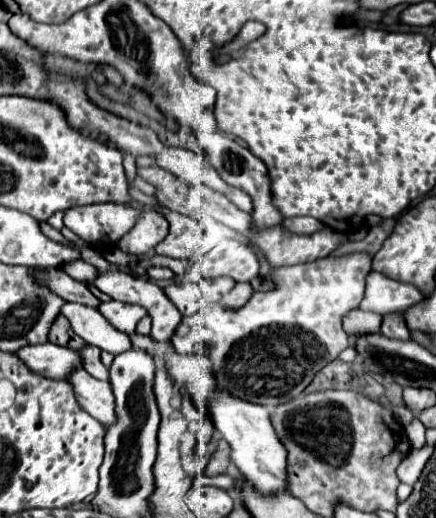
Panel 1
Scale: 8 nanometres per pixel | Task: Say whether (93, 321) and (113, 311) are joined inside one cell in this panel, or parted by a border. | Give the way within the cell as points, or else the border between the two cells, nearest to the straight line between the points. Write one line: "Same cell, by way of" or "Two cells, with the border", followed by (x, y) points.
Two cells, with the border (98, 308), (101, 315), (113, 327), (126, 333)

